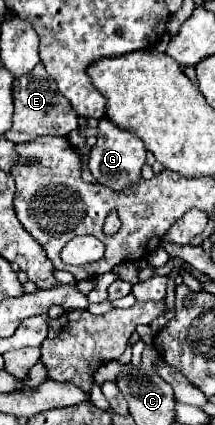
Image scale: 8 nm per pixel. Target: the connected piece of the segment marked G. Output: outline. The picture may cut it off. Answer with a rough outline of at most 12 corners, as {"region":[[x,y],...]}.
{"region":[[99,120],[93,178],[111,190],[137,182],[147,154],[135,134]]}

